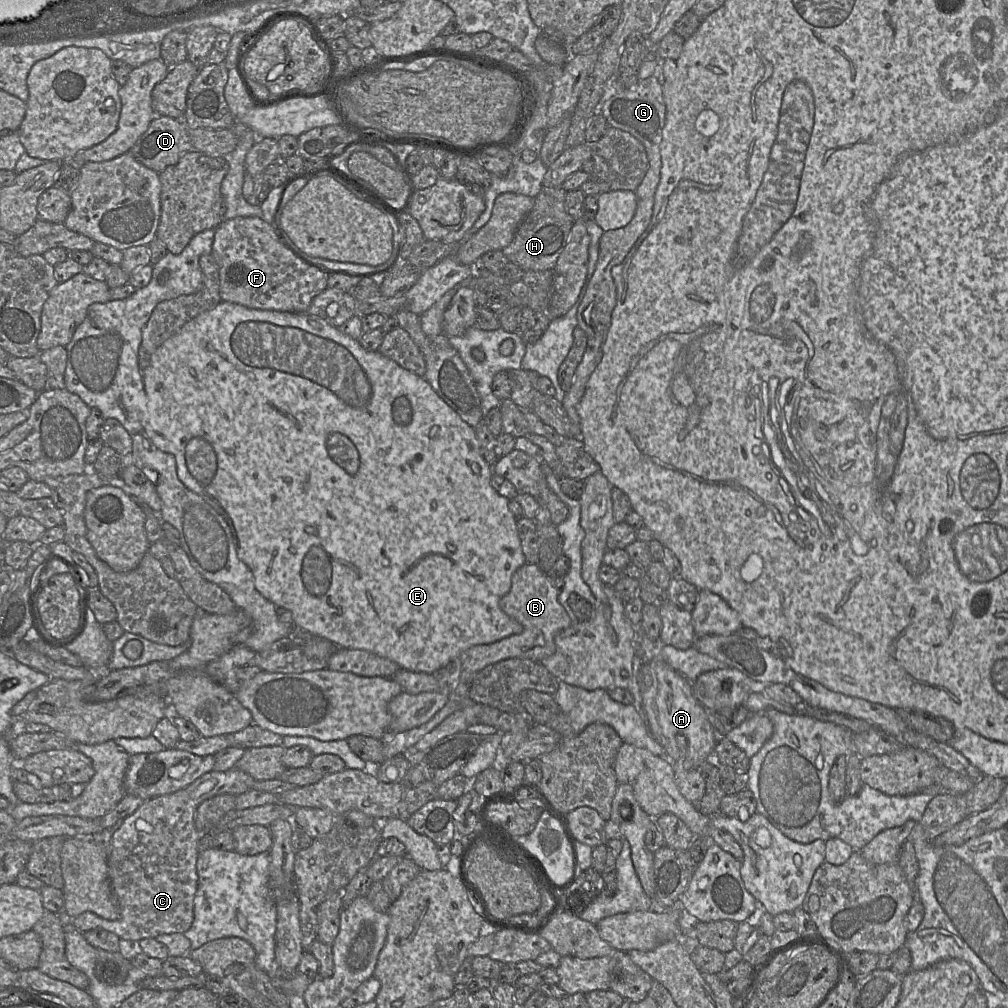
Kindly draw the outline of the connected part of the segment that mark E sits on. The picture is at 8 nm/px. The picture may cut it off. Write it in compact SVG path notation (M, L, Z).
M221 301L215 308L205 311L187 322L175 335L167 339L152 355L150 363L142 371L144 390L147 396L146 412L142 426L151 442L161 451L175 457L177 475L180 481L191 491L212 502L229 523L237 550L237 557L248 566L254 577L255 589L276 608L291 612L293 627L311 633L316 637L328 639L336 647L359 649L374 653L397 663L402 669L433 674L447 666L473 646L489 644L511 635L520 634L523 626L508 616L499 606L500 599L511 588L514 572L526 563L518 535L517 518L508 507L509 500L500 495L491 485L493 466L489 465L480 454L479 441L475 428L461 419L431 387L424 377L402 368L395 361L379 351L369 351L360 342L342 333L322 318L308 313L290 313L275 310L251 309L245 306Z

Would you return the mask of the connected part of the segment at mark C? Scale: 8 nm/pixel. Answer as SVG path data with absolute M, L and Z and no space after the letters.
M237 769L210 771L187 787L163 796L146 800L121 827L113 834L108 853L108 874L111 890L119 909L117 920L107 920L92 912L83 912L71 919L79 931L104 929L116 934L120 939L140 941L156 938L160 934L184 933L190 929L194 920L194 897L198 889L198 841L195 828L195 814L198 806L205 800L222 794L238 796L253 789L256 780Z

